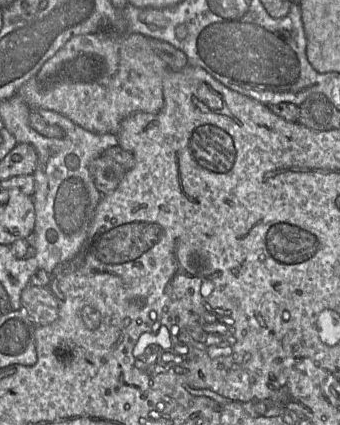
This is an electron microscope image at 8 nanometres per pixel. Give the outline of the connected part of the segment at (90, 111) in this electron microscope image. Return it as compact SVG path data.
M90 33L74 36L47 60L18 94L31 109L48 109L97 134L117 133L121 122L138 112L157 113L164 106L163 78L166 63L154 52L149 38L140 33Z

